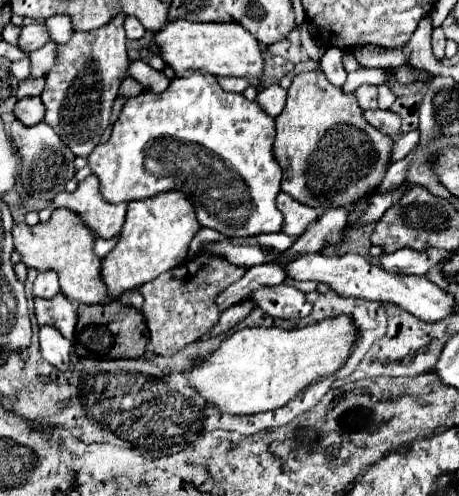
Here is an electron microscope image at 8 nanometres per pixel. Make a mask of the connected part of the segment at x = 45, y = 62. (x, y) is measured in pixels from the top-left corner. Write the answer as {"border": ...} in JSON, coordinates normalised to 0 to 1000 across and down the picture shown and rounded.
{"border":[[[100,87],[92,99],[74,103],[65,111],[70,119],[70,147],[65,155],[96,155],[109,135],[118,131],[118,119],[122,119],[122,87]]]}

